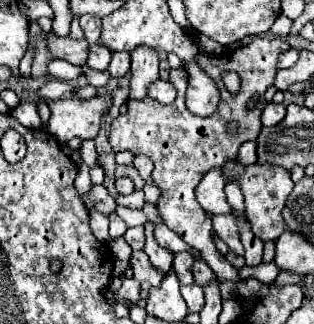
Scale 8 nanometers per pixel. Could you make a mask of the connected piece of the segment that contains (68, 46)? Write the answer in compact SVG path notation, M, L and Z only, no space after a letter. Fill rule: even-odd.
M49 33L47 47L57 59L67 59L75 65L85 65L89 57L89 43L85 37L69 39L69 37L55 37L53 33Z

